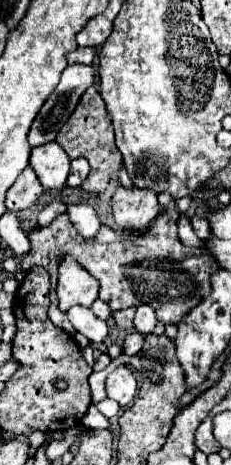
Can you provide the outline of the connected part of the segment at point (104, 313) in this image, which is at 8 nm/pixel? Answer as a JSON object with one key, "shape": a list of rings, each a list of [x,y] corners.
{"shape":[[[99,298],[93,302],[93,305],[91,305],[90,309],[97,317],[103,319],[104,321],[107,321],[111,317],[112,311],[110,307]]]}

